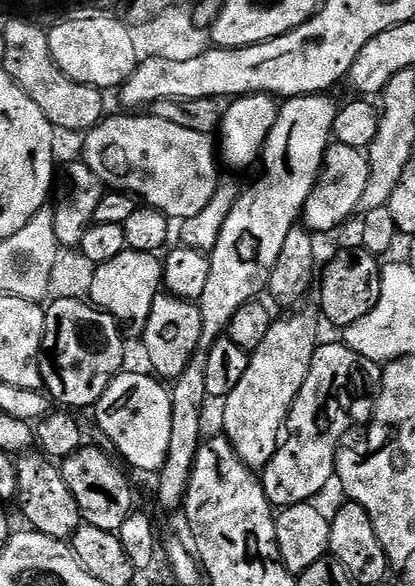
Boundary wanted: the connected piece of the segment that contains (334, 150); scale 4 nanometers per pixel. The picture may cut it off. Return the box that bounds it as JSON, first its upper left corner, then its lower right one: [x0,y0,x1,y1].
[303,142,369,233]

